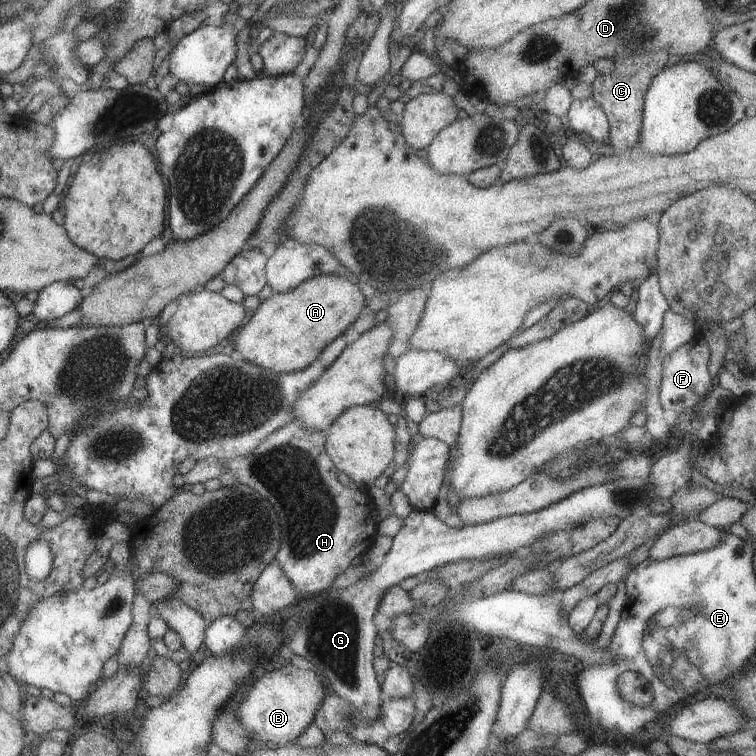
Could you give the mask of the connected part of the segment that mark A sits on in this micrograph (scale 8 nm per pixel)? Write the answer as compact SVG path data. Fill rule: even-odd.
M323 274L300 282L293 290L272 293L259 303L247 324L231 337L234 355L275 374L297 372L317 360L327 344L341 336L366 311L358 286L339 274Z

